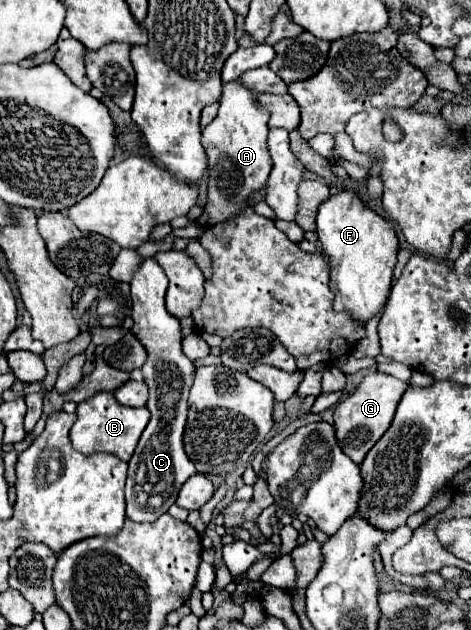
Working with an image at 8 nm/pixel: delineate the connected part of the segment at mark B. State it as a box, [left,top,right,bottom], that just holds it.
[69,391,149,461]

